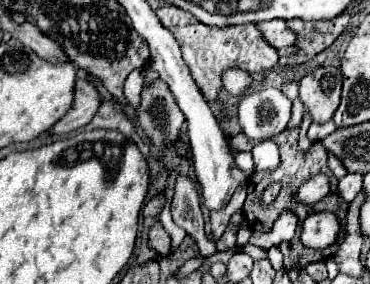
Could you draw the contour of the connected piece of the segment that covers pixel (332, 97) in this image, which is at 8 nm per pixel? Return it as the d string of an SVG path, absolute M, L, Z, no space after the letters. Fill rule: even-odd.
M321 66L305 74L299 82L299 100L317 124L325 124L333 118L339 106L339 94L341 70L335 66Z

